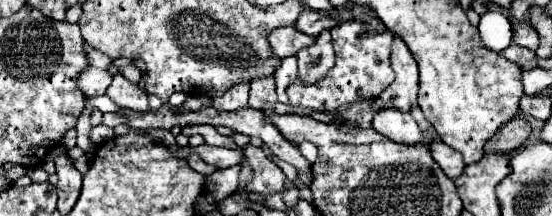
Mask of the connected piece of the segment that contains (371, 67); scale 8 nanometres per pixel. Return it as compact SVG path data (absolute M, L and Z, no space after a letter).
M343 22L341 26L331 30L331 36L337 56L335 66L329 70L327 78L317 84L303 84L301 80L297 80L293 86L289 86L287 96L291 104L309 106L315 110L333 110L351 102L373 100L393 82L393 70L389 64L389 48L393 42L391 32L371 34L361 22Z

